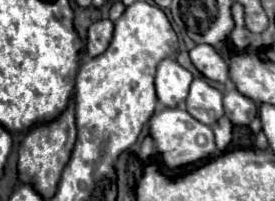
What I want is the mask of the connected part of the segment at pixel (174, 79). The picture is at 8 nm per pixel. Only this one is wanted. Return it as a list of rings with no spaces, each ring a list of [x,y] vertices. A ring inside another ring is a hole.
[[[163,59],[157,65],[157,75],[155,75],[158,106],[153,115],[173,107],[187,111],[185,101],[191,81],[193,75],[187,69],[183,69],[175,59]]]

